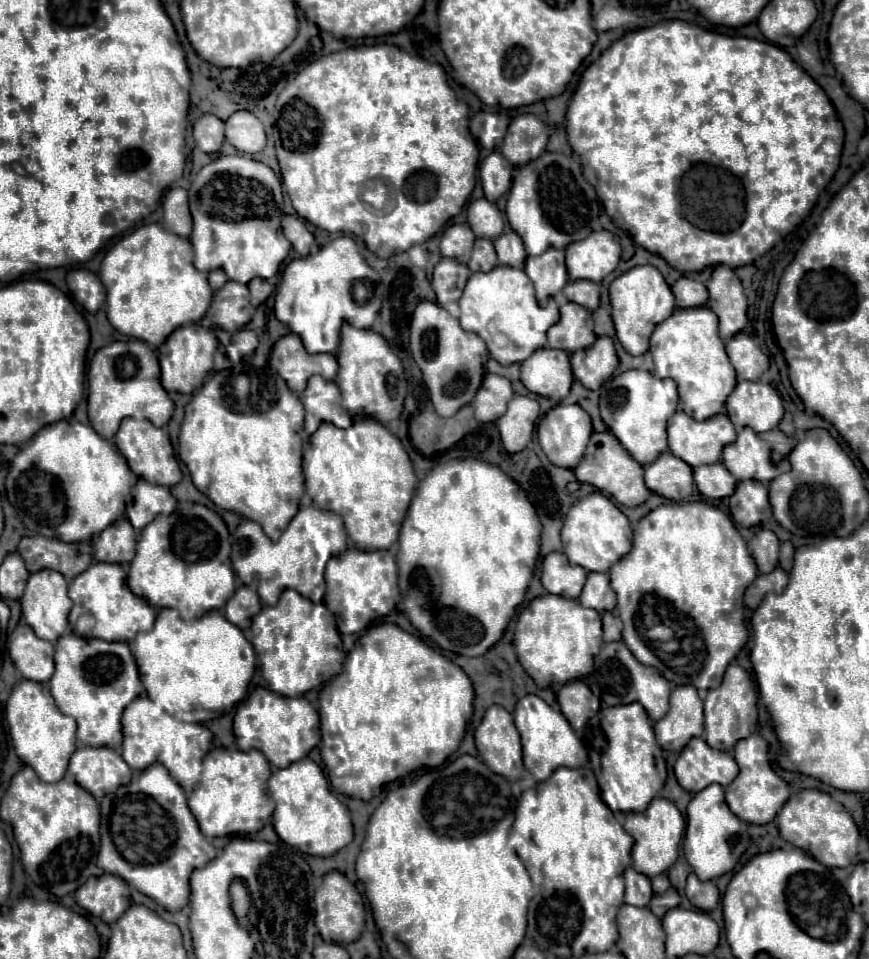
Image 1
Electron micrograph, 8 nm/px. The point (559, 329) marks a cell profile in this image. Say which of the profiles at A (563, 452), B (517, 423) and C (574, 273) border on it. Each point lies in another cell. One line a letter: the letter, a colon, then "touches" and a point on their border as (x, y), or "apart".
A: apart
B: apart
C: apart

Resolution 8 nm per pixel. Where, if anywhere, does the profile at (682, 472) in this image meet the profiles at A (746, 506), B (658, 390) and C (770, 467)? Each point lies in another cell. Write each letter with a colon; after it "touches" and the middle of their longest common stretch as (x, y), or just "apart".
A: apart
B: touches (656, 459)
C: apart

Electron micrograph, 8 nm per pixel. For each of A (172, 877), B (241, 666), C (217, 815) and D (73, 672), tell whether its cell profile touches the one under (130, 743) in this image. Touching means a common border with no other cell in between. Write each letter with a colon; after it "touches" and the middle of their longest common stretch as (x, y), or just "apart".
A: touches (170, 775)
B: touches (170, 713)
C: touches (201, 772)
D: touches (121, 719)

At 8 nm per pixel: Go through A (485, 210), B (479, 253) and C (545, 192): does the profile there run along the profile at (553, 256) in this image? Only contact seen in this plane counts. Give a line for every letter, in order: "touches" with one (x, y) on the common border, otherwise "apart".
A: apart
B: apart
C: touches (546, 250)

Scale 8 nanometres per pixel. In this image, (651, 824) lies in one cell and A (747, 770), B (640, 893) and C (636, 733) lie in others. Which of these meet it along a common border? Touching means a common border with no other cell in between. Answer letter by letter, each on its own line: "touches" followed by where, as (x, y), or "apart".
A: apart
B: touches (640, 873)
C: touches (645, 807)

